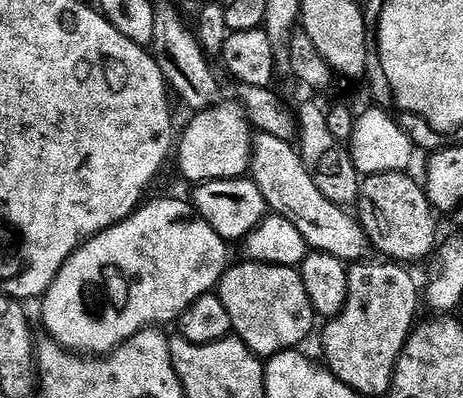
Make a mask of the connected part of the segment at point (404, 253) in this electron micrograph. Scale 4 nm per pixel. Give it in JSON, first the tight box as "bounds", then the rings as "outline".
{"bounds":[355,172,438,262],"outline":[[[402,172],[366,175],[361,182],[361,193],[355,205],[355,215],[367,234],[370,245],[382,252],[382,257],[393,262],[423,260],[438,247],[437,219],[433,203],[424,187]]]}

